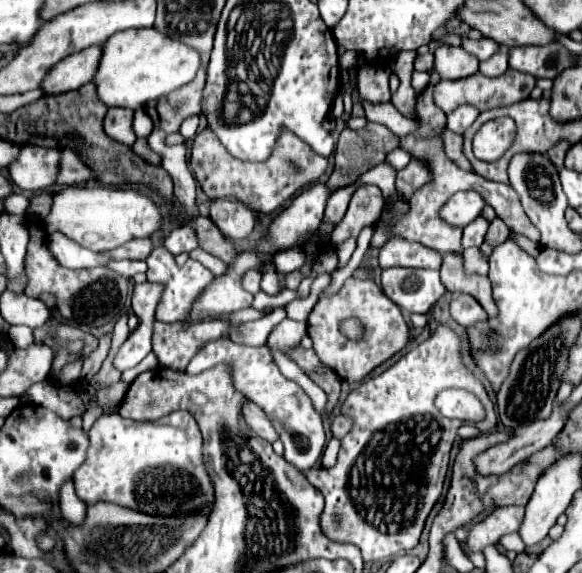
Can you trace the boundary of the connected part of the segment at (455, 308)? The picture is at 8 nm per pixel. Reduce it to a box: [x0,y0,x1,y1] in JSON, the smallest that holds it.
[451,293,487,327]

